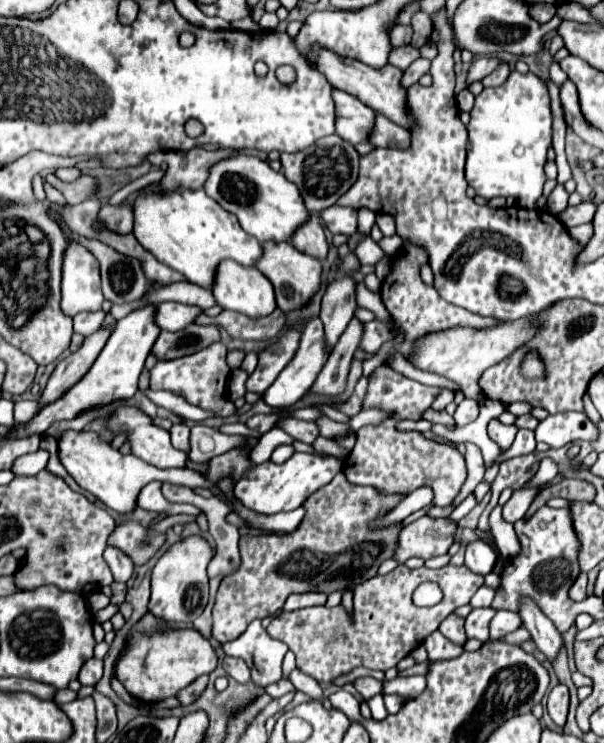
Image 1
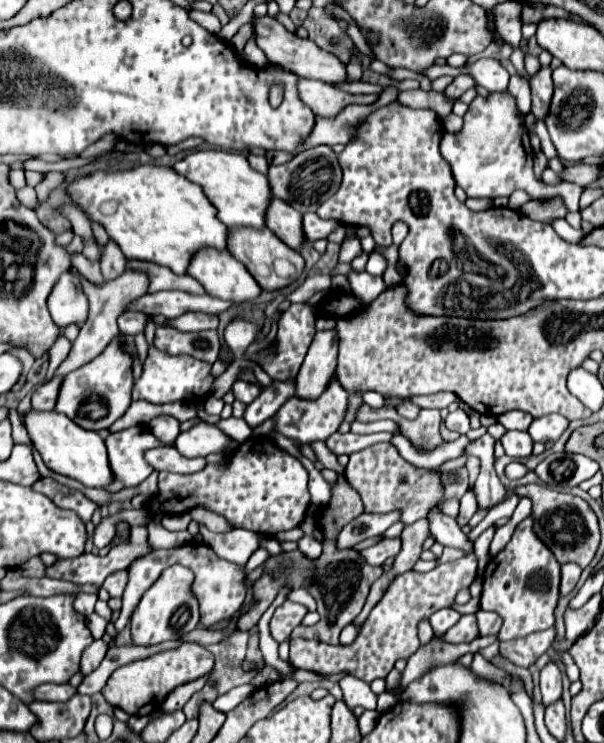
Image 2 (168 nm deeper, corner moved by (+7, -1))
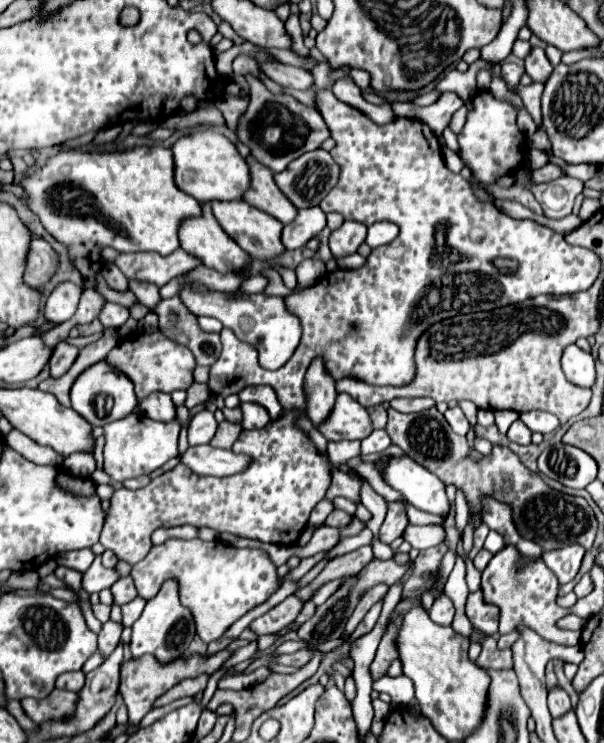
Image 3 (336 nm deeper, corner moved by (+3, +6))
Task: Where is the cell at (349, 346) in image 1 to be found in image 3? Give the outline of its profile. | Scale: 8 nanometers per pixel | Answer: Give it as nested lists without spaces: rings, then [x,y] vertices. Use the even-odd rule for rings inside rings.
[[[338,394],[332,414],[318,430],[326,440],[364,440],[374,428],[364,406],[348,394]]]

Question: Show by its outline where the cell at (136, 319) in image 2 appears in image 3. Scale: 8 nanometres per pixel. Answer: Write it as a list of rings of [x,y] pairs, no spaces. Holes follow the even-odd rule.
[[[106,302],[98,314],[98,320],[102,322],[104,328],[120,328],[128,318],[130,318],[128,308],[112,302]]]

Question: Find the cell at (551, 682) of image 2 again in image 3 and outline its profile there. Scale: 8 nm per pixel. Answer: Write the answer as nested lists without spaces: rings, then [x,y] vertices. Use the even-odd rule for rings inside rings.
[[[562,688],[550,690],[550,692],[548,692],[548,708],[550,708],[552,718],[560,718],[560,716],[564,716],[566,712],[570,712],[572,706],[570,706],[568,694],[566,694]]]

